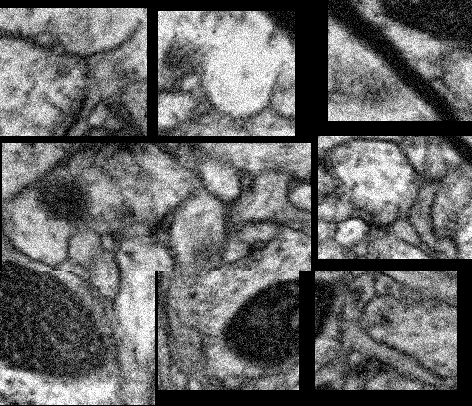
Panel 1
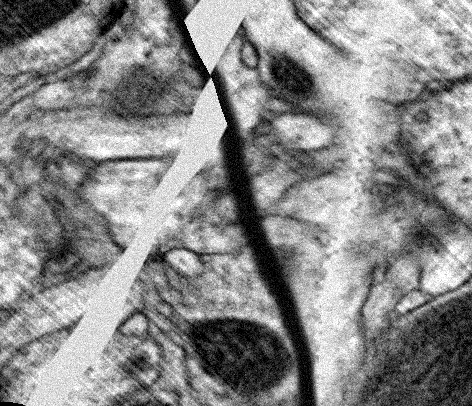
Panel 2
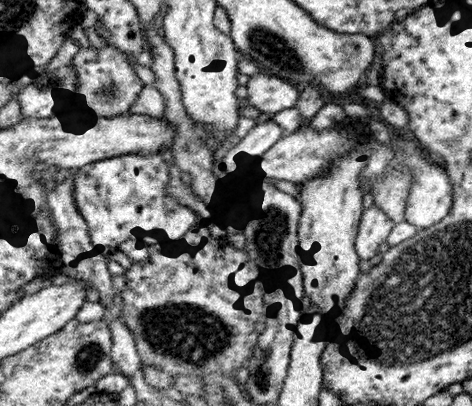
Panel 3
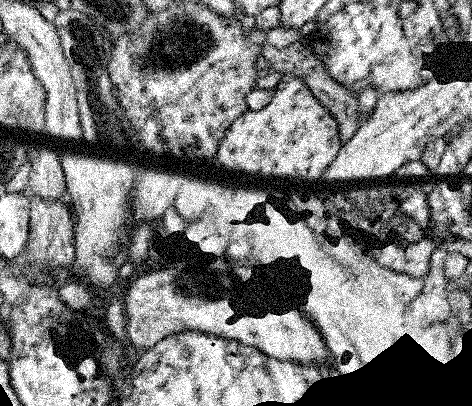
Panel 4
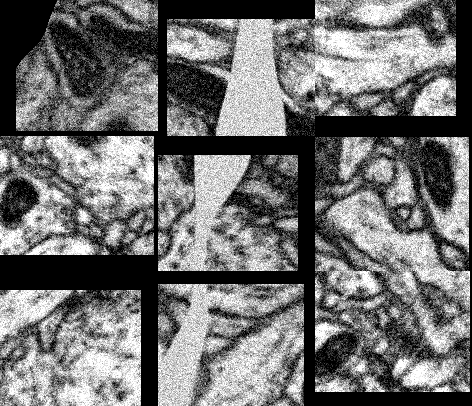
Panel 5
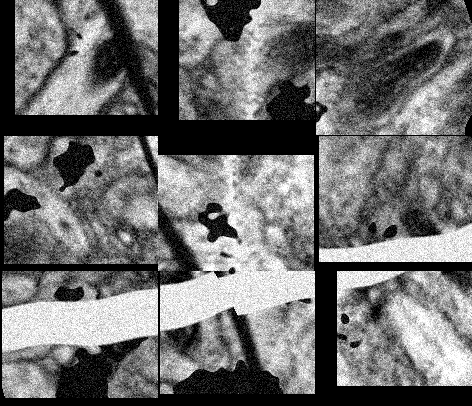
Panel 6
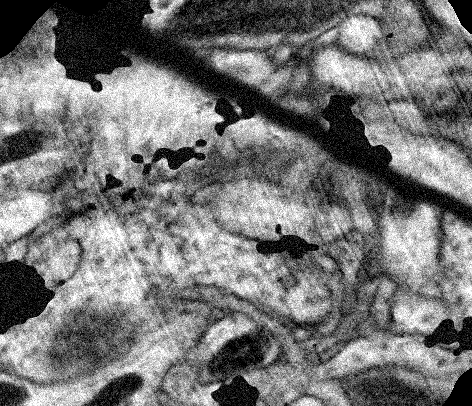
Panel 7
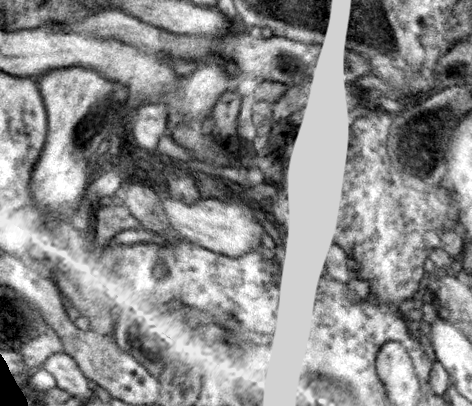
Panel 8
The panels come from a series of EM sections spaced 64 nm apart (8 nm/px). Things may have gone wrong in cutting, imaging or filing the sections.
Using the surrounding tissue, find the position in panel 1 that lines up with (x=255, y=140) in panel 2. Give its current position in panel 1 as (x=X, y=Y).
(x=211, y=118)

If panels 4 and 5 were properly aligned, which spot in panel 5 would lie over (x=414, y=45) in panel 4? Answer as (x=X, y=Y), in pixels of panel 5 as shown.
(x=104, y=390)

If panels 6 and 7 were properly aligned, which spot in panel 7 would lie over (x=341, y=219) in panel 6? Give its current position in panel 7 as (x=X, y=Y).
(x=101, y=170)

